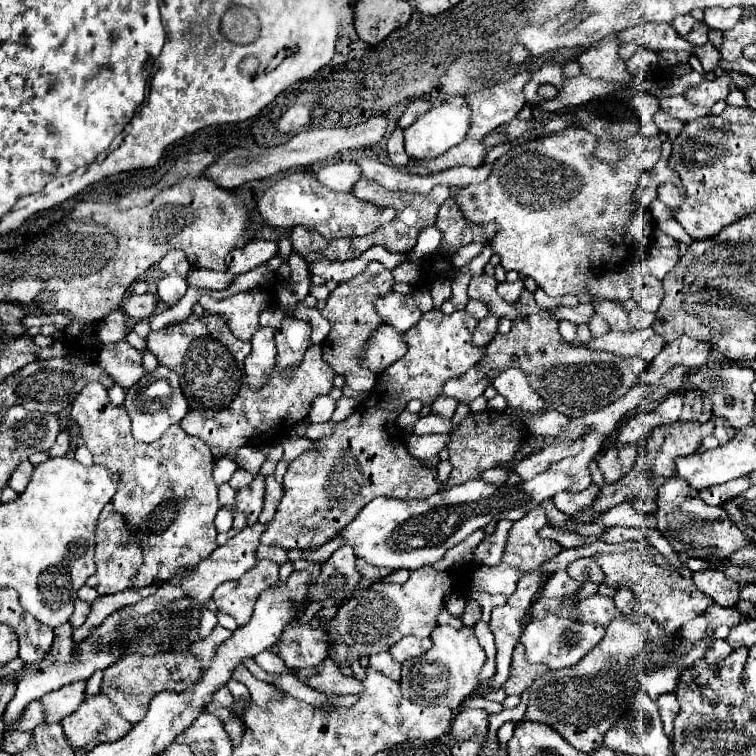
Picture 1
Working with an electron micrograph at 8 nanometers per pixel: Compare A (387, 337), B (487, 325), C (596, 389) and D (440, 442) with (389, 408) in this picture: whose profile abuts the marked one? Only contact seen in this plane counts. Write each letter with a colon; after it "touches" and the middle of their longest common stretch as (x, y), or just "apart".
A: touches (400, 357)
B: touches (471, 337)
C: touches (465, 372)
D: touches (412, 454)

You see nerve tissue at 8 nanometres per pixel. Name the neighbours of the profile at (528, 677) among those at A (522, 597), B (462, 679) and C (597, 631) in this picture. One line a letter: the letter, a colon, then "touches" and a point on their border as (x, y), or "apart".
A: touches (511, 664)
B: apart
C: touches (531, 662)

